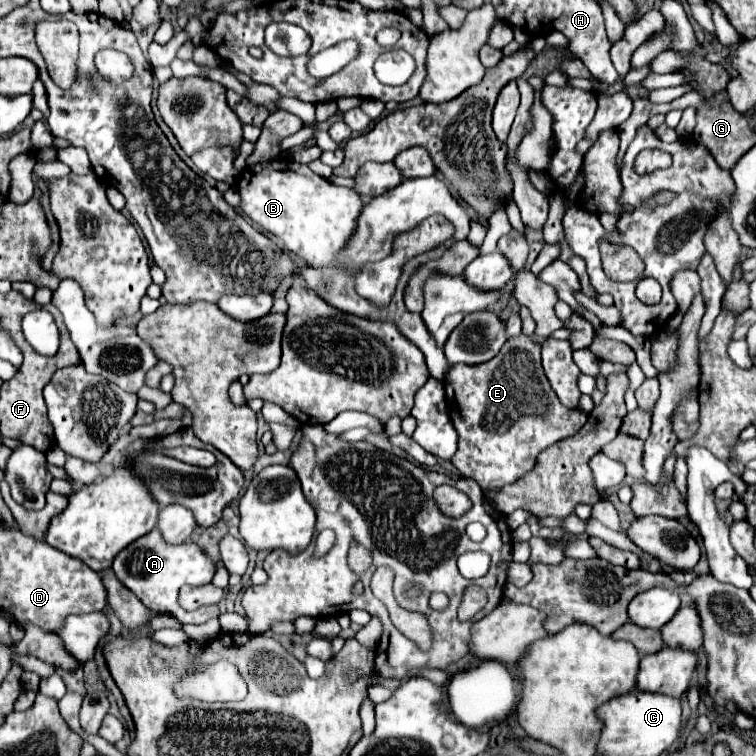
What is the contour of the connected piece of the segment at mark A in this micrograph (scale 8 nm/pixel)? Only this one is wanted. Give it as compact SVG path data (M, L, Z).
M153 529L151 533L139 537L137 541L133 541L131 545L127 545L115 559L113 559L113 571L117 575L117 579L129 587L139 601L157 613L167 613L177 617L181 623L193 623L193 625L201 625L207 623L209 619L217 619L219 617L219 607L209 605L209 607L201 607L193 613L187 613L179 607L177 603L177 595L179 589L183 585L205 585L213 579L215 575L215 563L213 559L193 541L185 541L181 545L169 545L163 537L159 529Z

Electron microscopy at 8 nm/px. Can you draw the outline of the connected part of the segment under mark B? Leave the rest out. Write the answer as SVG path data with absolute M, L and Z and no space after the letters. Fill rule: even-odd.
M269 161L263 167L247 167L239 175L241 211L261 227L275 235L283 247L313 267L337 267L341 249L357 231L357 217L365 205L359 193L347 187L337 187L331 181L313 173L307 165L285 161Z

